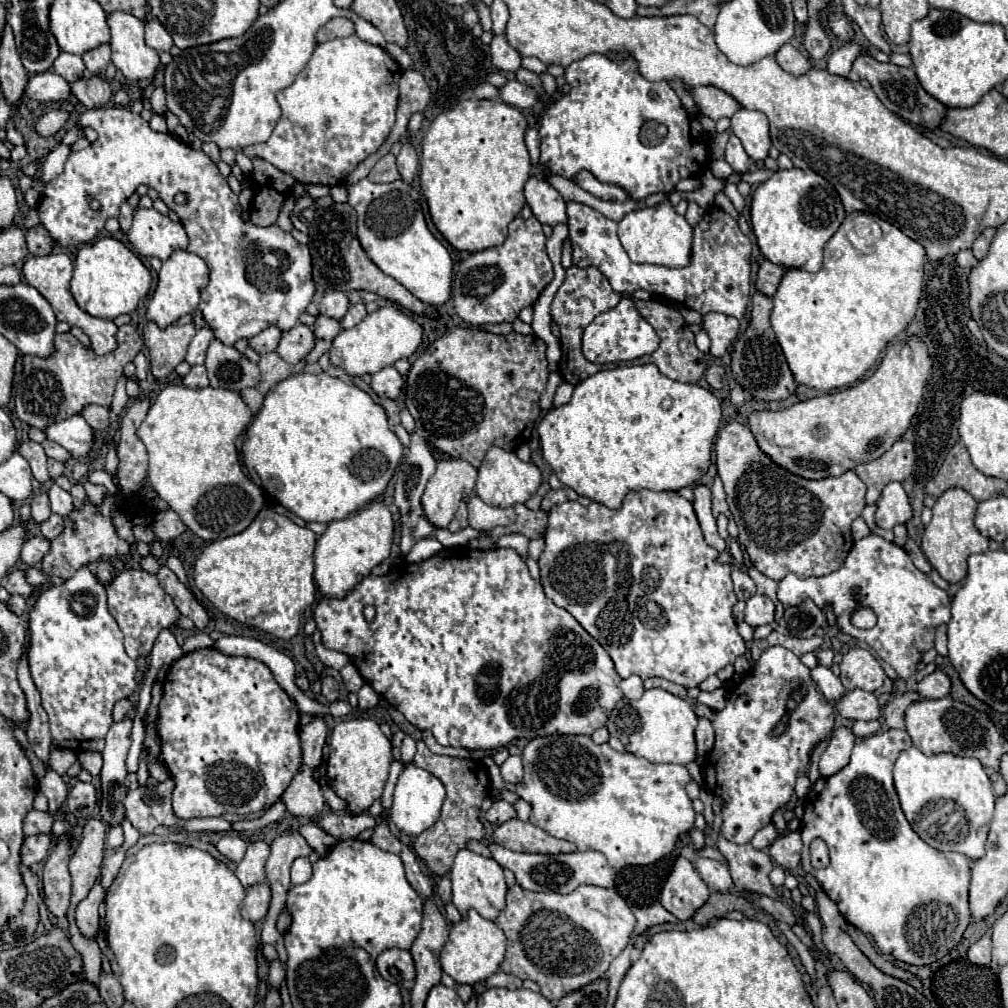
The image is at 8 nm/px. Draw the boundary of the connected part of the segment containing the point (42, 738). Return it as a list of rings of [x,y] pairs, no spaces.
[[[22,655],[20,665],[18,665],[18,681],[20,681],[20,687],[26,695],[26,703],[28,703],[28,711],[30,711],[30,719],[28,719],[28,725],[26,725],[26,737],[30,741],[30,749],[36,753],[36,757],[40,761],[46,763],[48,755],[50,755],[48,717],[46,717],[46,711],[40,705],[40,693],[30,679],[26,655]]]

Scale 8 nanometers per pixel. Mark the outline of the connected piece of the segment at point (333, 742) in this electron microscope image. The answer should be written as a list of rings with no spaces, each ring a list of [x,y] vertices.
[[[354,717],[340,721],[330,735],[328,741],[330,757],[328,757],[328,771],[326,781],[336,791],[338,797],[346,799],[348,809],[352,813],[366,811],[374,801],[382,797],[382,789],[388,779],[388,767],[392,763],[390,741],[380,731],[380,725],[367,717]]]

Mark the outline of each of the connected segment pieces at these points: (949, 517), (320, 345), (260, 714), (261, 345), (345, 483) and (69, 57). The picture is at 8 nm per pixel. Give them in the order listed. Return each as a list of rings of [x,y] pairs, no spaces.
[[[950,487],[944,491],[934,507],[932,507],[932,521],[924,529],[922,535],[922,551],[930,565],[940,573],[942,579],[948,583],[958,583],[966,577],[966,559],[972,553],[986,553],[990,547],[990,539],[982,537],[978,529],[974,527],[974,511],[976,511],[976,499],[966,493],[962,487]]]
[[[318,339],[316,341],[316,347],[308,353],[308,357],[306,357],[306,361],[308,363],[314,363],[314,361],[318,361],[324,353],[328,353],[328,349],[330,349],[330,341],[324,341],[324,339]]]
[[[204,647],[174,661],[164,683],[164,695],[156,719],[156,733],[160,739],[158,761],[168,769],[170,779],[174,781],[174,815],[180,819],[234,819],[228,815],[238,815],[236,819],[244,819],[256,817],[274,805],[302,763],[298,717],[300,711],[296,703],[274,681],[270,669],[256,659],[230,657],[214,647]]]
[[[266,327],[264,331],[260,331],[258,335],[254,335],[254,337],[250,339],[250,347],[252,347],[254,351],[258,351],[260,355],[262,355],[262,353],[270,353],[270,351],[274,351],[274,349],[278,347],[280,337],[282,337],[282,331],[280,331],[280,329],[276,329],[276,327]]]
[[[298,373],[270,389],[264,397],[262,409],[242,439],[244,463],[250,472],[255,471],[260,477],[260,480],[252,481],[264,489],[272,501],[280,503],[304,521],[318,523],[344,519],[374,501],[386,489],[402,459],[402,453],[404,447],[390,431],[384,409],[356,385],[348,385],[328,373]]]
[[[60,53],[58,55],[58,59],[54,61],[54,73],[58,73],[60,77],[64,77],[68,83],[70,81],[76,81],[76,79],[80,79],[82,77],[82,73],[84,73],[84,61],[82,61],[82,57],[80,55],[74,55],[74,53]]]

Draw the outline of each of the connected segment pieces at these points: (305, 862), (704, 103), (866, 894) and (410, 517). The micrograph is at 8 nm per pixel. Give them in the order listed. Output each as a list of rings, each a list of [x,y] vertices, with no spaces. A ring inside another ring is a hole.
[[[298,857],[294,863],[292,863],[292,883],[298,885],[298,883],[306,883],[312,875],[312,865],[310,865],[310,859],[308,857]]]
[[[708,85],[708,87],[688,87],[688,91],[694,97],[698,111],[704,117],[710,117],[714,121],[718,121],[722,117],[732,117],[740,109],[740,105],[730,95],[726,95],[724,91],[712,87],[712,85]]]
[[[904,729],[874,733],[854,745],[850,763],[844,769],[812,785],[804,801],[804,817],[800,823],[804,841],[802,867],[818,879],[826,895],[838,905],[838,911],[850,925],[874,937],[874,943],[882,953],[910,965],[930,965],[958,945],[970,923],[970,859],[962,853],[944,853],[930,847],[906,821],[894,789],[892,769],[898,753],[908,747],[912,747],[912,739]],[[814,837],[824,839],[830,849],[830,865],[826,869],[814,869],[810,865],[808,847]]]
[[[412,433],[412,443],[408,447],[408,455],[404,459],[404,467],[402,471],[404,473],[396,473],[396,485],[394,485],[394,503],[400,511],[400,535],[402,535],[402,541],[400,541],[400,553],[406,555],[420,539],[436,539],[440,541],[444,547],[464,547],[470,539],[476,539],[486,532],[474,531],[472,527],[466,527],[458,533],[450,533],[448,529],[440,529],[436,525],[432,525],[426,517],[424,517],[424,511],[422,511],[422,493],[424,493],[424,487],[428,483],[428,479],[434,475],[434,469],[436,469],[436,461],[426,445],[426,441],[418,435],[418,433]]]

